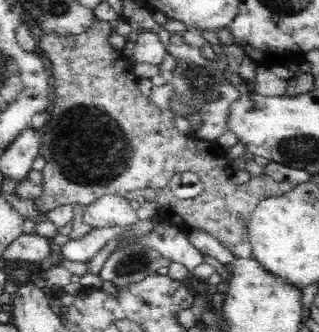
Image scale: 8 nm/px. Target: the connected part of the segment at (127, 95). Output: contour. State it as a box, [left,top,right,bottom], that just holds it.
[33,20,294,258]

